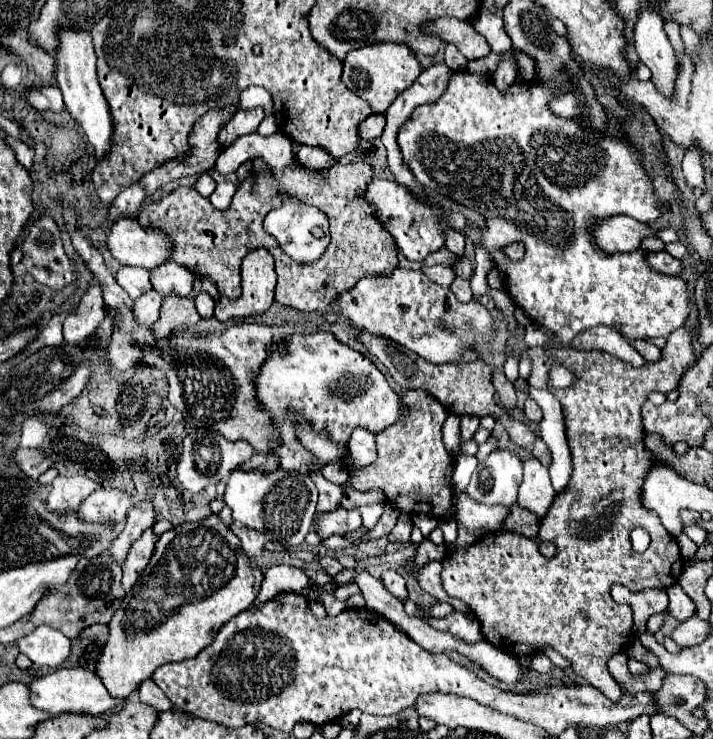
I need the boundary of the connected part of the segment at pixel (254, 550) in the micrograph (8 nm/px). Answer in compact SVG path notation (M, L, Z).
M233 522L229 528L237 534L237 538L241 540L241 546L243 546L243 550L245 550L245 554L247 554L249 558L259 556L259 554L263 552L265 536L263 536L259 530L251 530L251 528L247 528L247 526L243 526L243 524L237 524L237 522Z

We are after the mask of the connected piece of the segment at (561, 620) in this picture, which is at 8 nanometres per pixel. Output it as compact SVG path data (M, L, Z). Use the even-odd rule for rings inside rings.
M681 326L667 338L667 344L662 349L661 360L655 364L645 364L645 368L635 368L631 364L625 364L623 360L601 352L601 350L573 350L573 348L559 348L545 352L543 348L527 348L527 356L531 360L531 378L529 384L535 388L545 388L557 396L557 400L563 406L565 426L567 426L567 440L569 450L573 458L573 476L569 480L567 490L555 496L553 506L549 508L547 516L539 524L537 538L525 538L515 532L497 530L489 532L475 544L471 544L467 550L453 550L447 552L443 558L443 588L449 596L463 600L477 620L481 622L483 638L501 648L503 652L521 658L521 656L533 656L537 650L549 646L557 650L561 656L565 656L573 664L573 672L581 678L585 678L591 686L601 690L609 700L617 702L621 698L623 690L613 680L613 676L607 670L607 660L617 654L625 652L633 642L633 610L629 604L615 604L609 588L613 584L623 584L631 592L641 592L647 588L669 588L677 582L683 570L683 560L679 552L677 540L667 534L667 530L661 526L661 520L655 512L643 508L639 504L639 492L641 492L641 478L645 478L645 470L653 466L655 458L649 450L643 446L643 423L641 420L641 406L647 400L647 394L653 390L659 390L668 394L677 388L678 382L685 372L685 368L691 367L695 362L694 335L687 328ZM551 362L563 362L573 372L577 372L577 380L569 388L549 388L549 366ZM633 528L645 528L651 534L649 548L639 554L631 548L631 530ZM539 542L551 542L555 544L557 552L551 558L545 558L539 552Z

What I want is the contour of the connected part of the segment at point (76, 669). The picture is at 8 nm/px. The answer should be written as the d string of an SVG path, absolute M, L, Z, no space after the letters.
M73 666L73 668L59 668L43 678L37 678L29 684L31 688L31 702L33 706L37 706L39 710L49 710L49 714L57 716L63 712L73 712L73 714L91 714L91 716L99 716L111 710L121 708L127 700L123 698L115 698L107 692L105 684L101 682L101 678L95 672L89 672L81 666Z

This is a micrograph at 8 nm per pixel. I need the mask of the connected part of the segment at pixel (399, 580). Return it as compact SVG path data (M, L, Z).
M385 570L385 572L383 572L383 576L381 576L381 580L383 580L385 588L387 588L393 596L397 596L397 598L401 598L401 600L405 600L405 598L407 598L405 578L403 578L397 570Z

